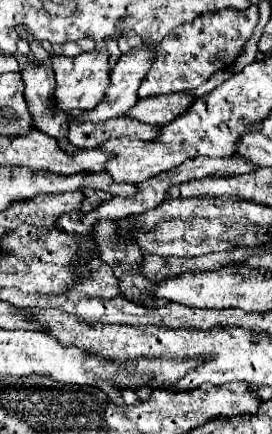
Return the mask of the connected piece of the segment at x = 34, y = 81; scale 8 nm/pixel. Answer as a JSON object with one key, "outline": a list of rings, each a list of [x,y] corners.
{"outline":[[[46,65],[40,67],[26,67],[22,69],[24,79],[24,97],[28,101],[28,111],[36,121],[36,129],[48,133],[58,141],[66,153],[76,153],[78,149],[68,143],[68,113],[56,113],[52,105],[52,93],[56,89],[54,71]]]}

